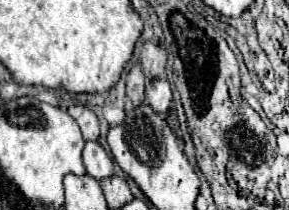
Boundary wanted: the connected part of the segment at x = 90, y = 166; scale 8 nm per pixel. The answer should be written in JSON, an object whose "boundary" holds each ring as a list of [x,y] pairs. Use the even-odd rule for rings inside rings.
{"boundary":[[[85,142],[83,164],[87,168],[87,174],[97,180],[113,176],[113,158],[103,150],[99,142]]]}

